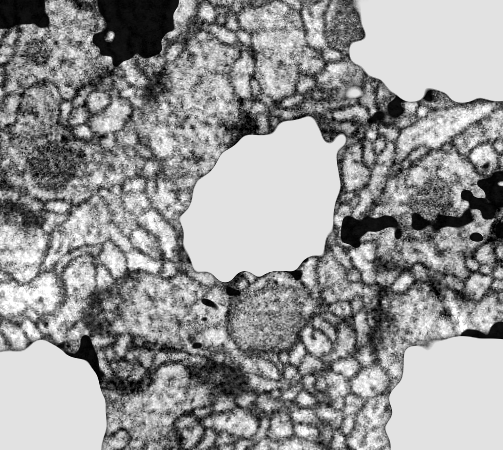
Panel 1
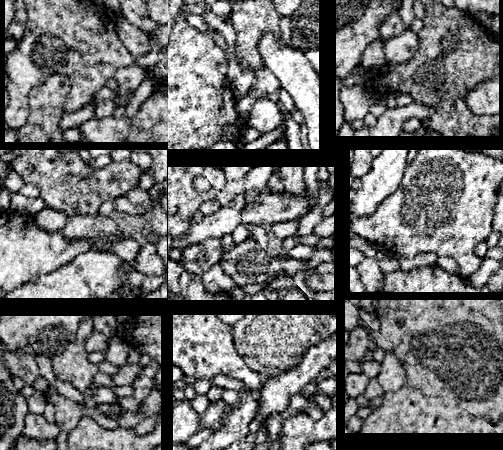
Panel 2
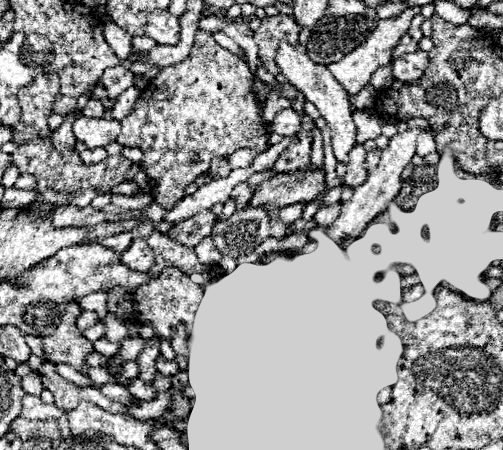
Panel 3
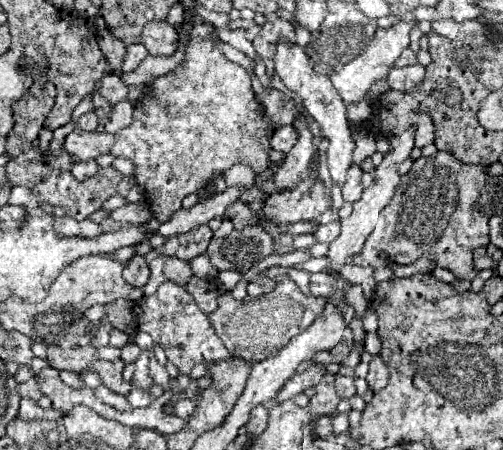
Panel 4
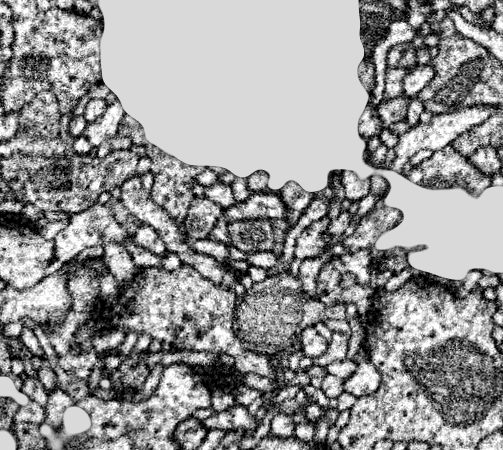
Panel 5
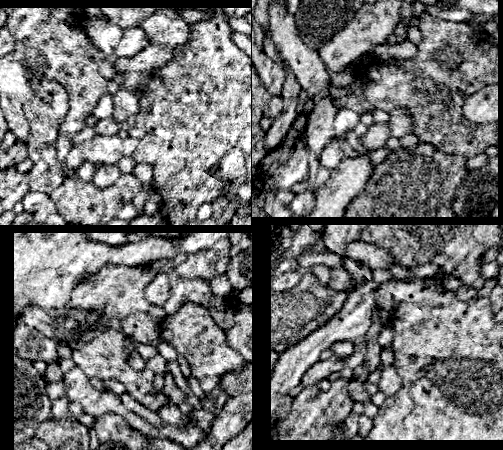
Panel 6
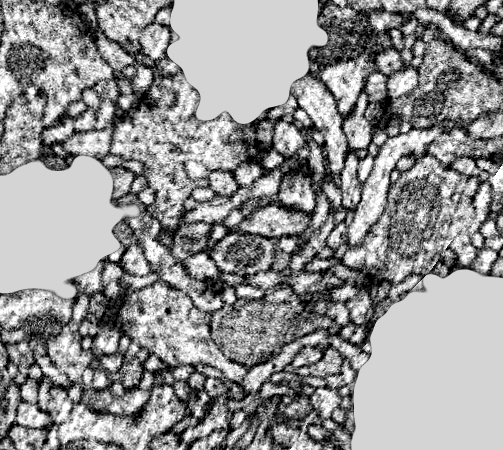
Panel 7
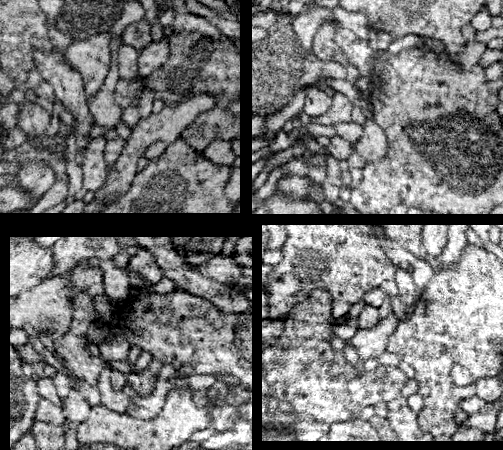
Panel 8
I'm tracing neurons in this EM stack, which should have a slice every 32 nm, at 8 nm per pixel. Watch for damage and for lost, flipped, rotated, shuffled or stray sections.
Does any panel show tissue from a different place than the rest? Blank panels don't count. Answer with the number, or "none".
none

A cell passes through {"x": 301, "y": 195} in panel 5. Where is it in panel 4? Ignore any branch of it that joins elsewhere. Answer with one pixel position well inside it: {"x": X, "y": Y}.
{"x": 293, "y": 171}

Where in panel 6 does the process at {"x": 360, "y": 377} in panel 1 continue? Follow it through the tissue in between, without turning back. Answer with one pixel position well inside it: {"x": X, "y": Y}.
{"x": 391, "y": 383}

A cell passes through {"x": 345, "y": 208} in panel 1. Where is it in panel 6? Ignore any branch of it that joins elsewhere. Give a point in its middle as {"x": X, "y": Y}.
{"x": 303, "y": 205}

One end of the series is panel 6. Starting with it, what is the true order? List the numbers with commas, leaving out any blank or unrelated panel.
6, 4, 3, 2, 7, 8, 5, 1

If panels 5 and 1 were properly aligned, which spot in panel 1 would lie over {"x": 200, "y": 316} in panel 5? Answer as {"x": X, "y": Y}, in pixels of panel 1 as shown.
{"x": 192, "y": 321}

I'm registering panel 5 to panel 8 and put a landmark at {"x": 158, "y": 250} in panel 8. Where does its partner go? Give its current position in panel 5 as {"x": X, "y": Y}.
{"x": 159, "y": 226}

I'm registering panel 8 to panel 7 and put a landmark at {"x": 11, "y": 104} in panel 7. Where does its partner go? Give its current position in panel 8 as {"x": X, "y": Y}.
{"x": 295, "y": 306}

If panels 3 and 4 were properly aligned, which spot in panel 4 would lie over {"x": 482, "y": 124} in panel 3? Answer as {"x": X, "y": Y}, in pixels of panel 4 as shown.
{"x": 483, "y": 115}

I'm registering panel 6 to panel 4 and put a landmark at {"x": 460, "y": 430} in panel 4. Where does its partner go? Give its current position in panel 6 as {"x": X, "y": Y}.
{"x": 468, "y": 435}

